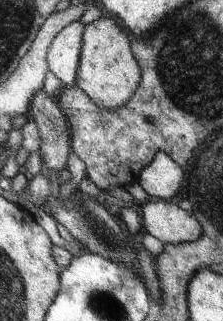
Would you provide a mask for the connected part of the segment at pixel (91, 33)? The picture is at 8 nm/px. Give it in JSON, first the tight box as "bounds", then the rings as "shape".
{"bounds":[76,18,142,110],"shape":[[[98,18],[84,30],[84,42],[80,52],[80,66],[76,70],[76,88],[80,88],[96,106],[102,110],[118,110],[124,106],[136,92],[142,82],[142,70],[138,60],[134,60],[134,52],[130,52],[132,44],[126,34],[118,28],[112,18]]]}

